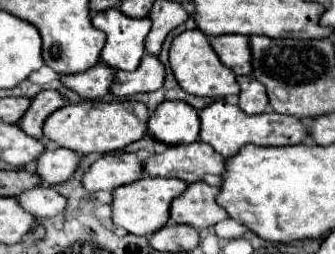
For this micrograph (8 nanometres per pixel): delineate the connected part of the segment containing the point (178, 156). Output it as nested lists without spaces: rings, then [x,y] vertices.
[[[192,142],[192,144],[178,144],[178,146],[168,146],[166,152],[162,154],[152,154],[142,162],[142,168],[146,176],[166,176],[166,178],[178,178],[184,182],[198,182],[202,180],[204,174],[224,174],[224,158],[212,150],[212,146],[204,142]]]

